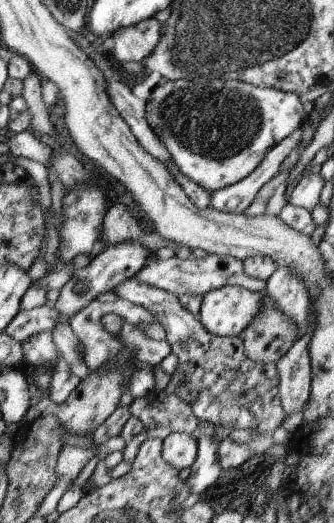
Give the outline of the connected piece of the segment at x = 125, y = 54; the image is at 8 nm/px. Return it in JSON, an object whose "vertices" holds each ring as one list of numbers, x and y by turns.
{"vertices":[[154,18,138,21,136,25,122,27,114,31,109,37,114,43,108,54,110,59,118,64,134,63,141,61,154,51,158,39,160,39,161,23]]}

